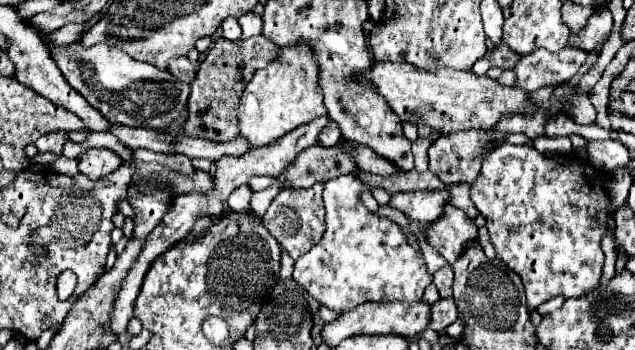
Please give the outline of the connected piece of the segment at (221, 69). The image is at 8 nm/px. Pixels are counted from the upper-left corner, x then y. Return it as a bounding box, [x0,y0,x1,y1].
[184,38,278,142]

